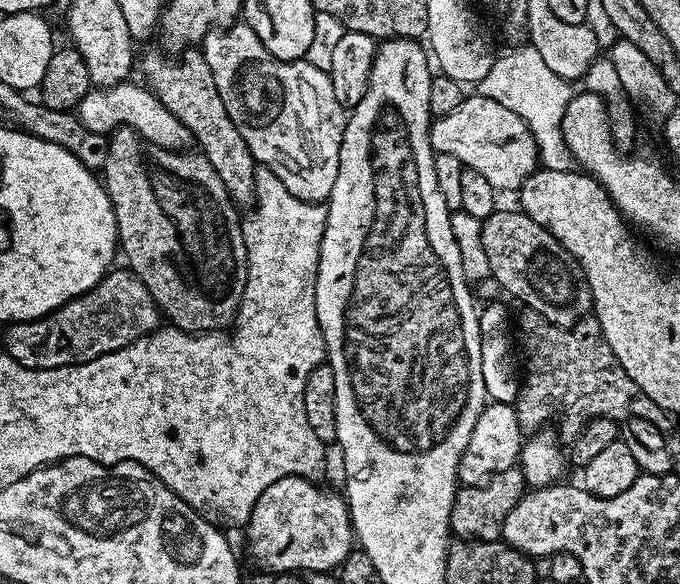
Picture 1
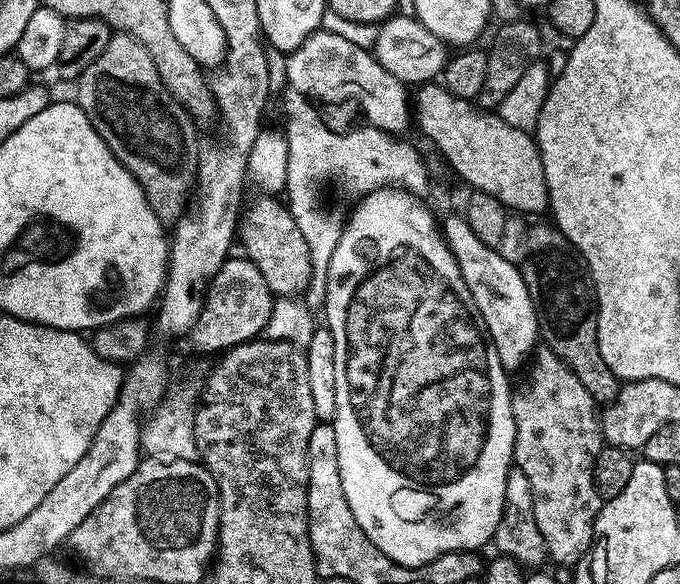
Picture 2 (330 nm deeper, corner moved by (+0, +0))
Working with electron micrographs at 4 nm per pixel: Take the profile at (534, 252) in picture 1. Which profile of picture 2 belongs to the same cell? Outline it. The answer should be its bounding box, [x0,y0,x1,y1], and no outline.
[518,223,621,405]

